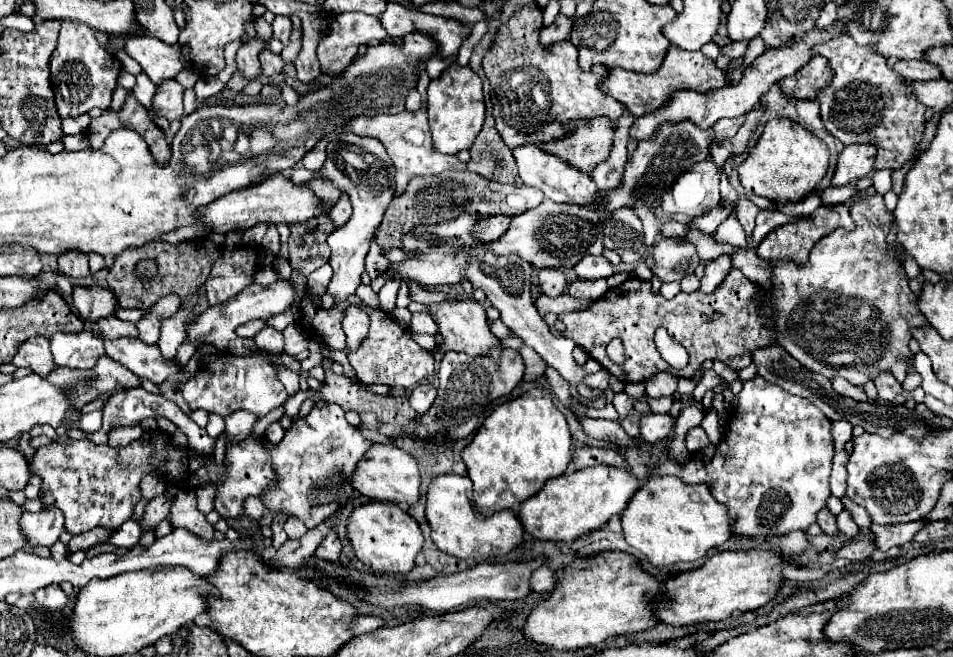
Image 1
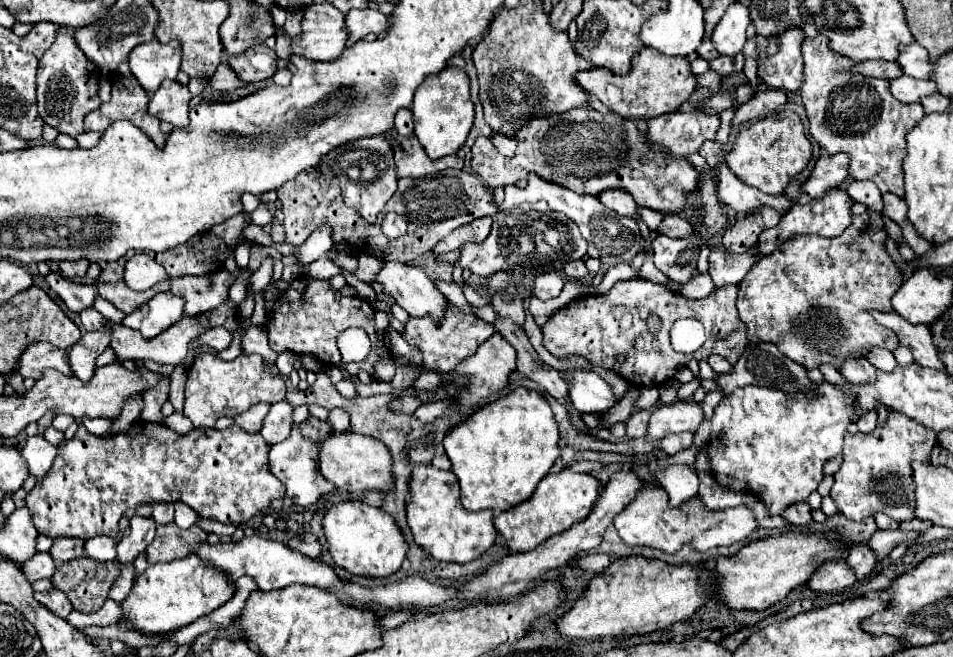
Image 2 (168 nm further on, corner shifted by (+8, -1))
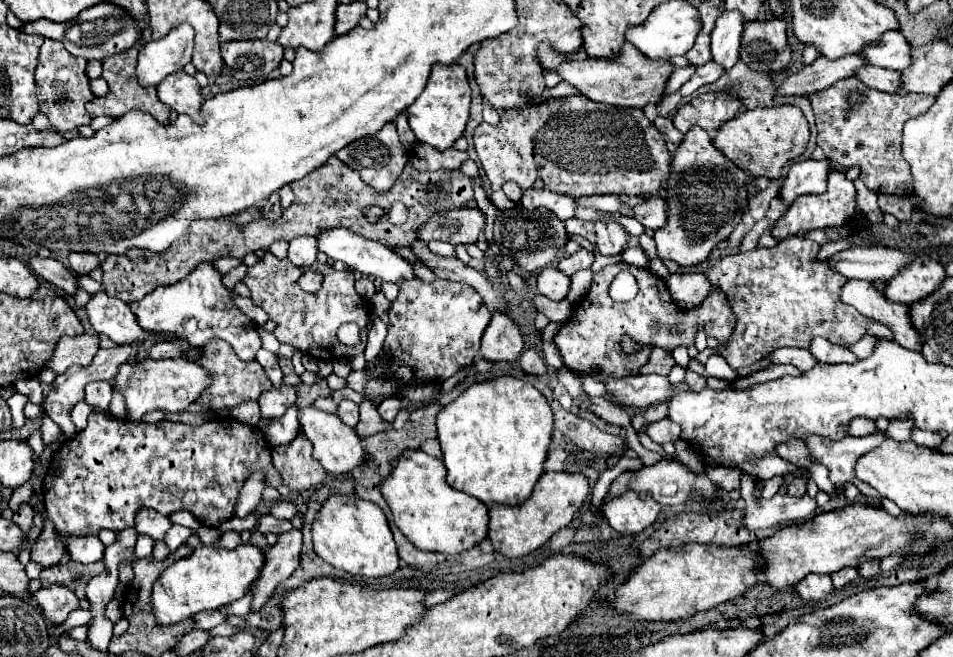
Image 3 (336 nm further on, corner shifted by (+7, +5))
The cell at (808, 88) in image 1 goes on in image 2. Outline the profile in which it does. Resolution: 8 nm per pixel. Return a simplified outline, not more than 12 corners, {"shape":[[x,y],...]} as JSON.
{"shape":[[803,31],[773,37],[779,51],[761,57],[757,75],[771,89],[803,83]]}

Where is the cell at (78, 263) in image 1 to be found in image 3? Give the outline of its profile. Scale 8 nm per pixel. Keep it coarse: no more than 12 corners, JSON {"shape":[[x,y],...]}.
{"shape":[[70,253],[70,269],[76,275],[88,275],[98,267],[92,253]]}

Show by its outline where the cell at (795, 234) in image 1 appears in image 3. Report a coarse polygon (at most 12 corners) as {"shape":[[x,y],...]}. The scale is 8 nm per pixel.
{"shape":[[830,169],[822,195],[802,195],[772,227],[776,241],[844,225],[854,183]]}

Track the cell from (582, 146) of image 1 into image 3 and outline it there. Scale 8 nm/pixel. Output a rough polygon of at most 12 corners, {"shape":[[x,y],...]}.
{"shape":[[642,109],[502,111],[474,145],[492,191],[658,195],[672,153]]}

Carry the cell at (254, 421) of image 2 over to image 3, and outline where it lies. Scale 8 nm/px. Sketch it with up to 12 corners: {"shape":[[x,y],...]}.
{"shape":[[294,387],[264,391],[262,419],[276,419],[296,401]]}

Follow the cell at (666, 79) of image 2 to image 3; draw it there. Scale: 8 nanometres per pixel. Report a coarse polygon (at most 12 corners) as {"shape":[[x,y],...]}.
{"shape":[[548,43],[544,69],[588,99],[620,107],[660,103],[674,71],[624,43],[616,59],[566,61]]}

